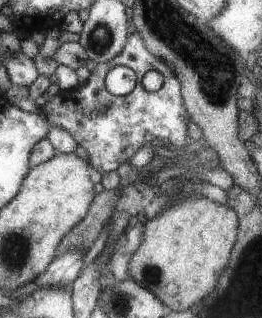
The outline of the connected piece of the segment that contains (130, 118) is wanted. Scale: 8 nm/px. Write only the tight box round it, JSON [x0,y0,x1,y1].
[44,31,190,174]

